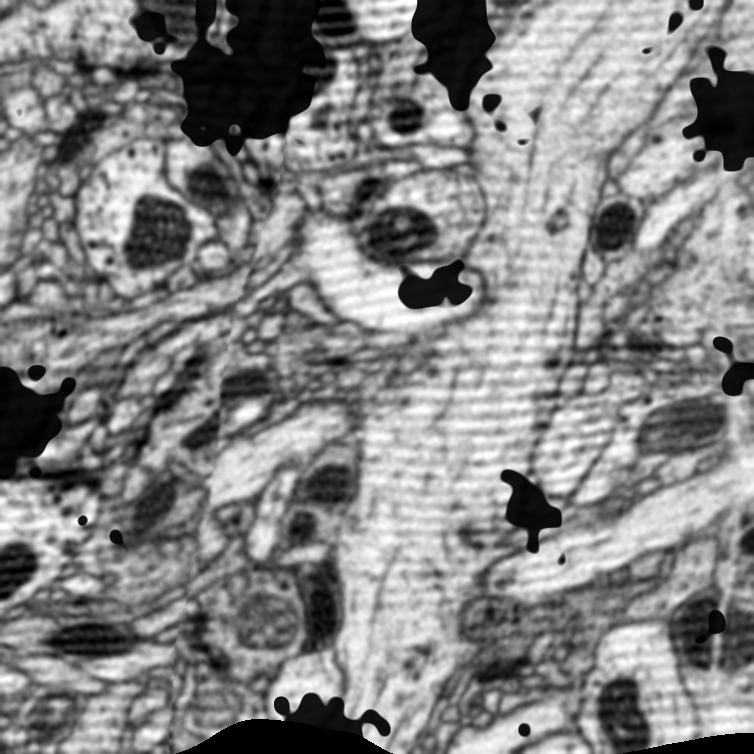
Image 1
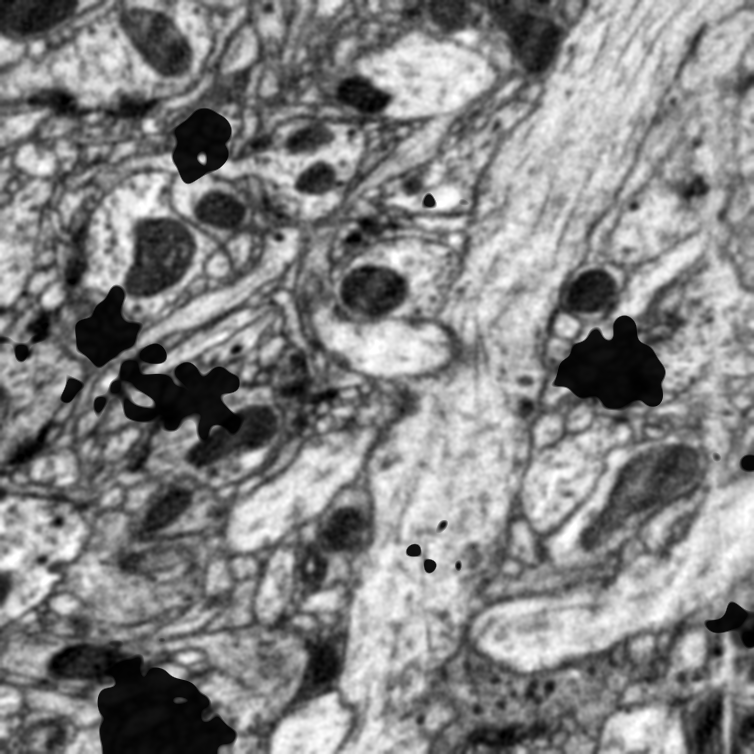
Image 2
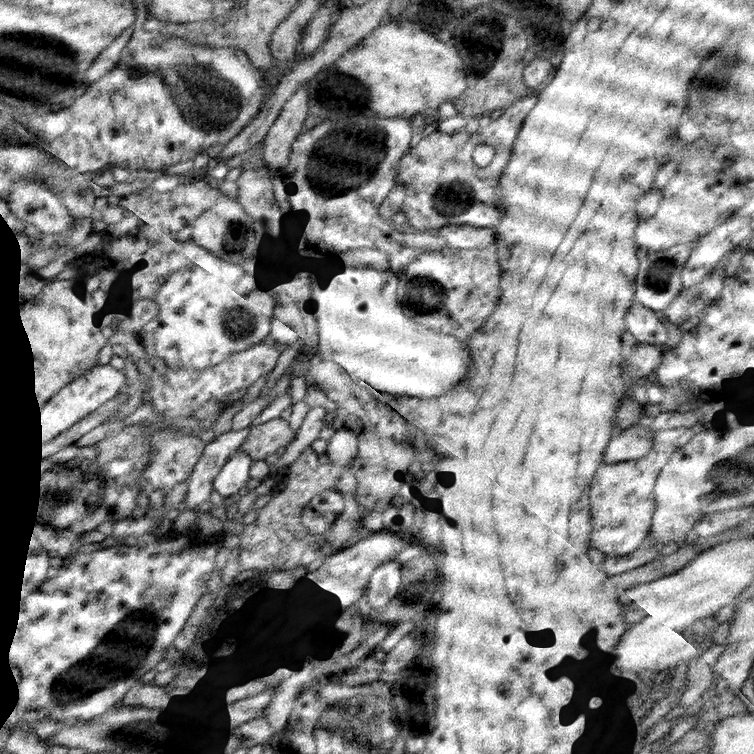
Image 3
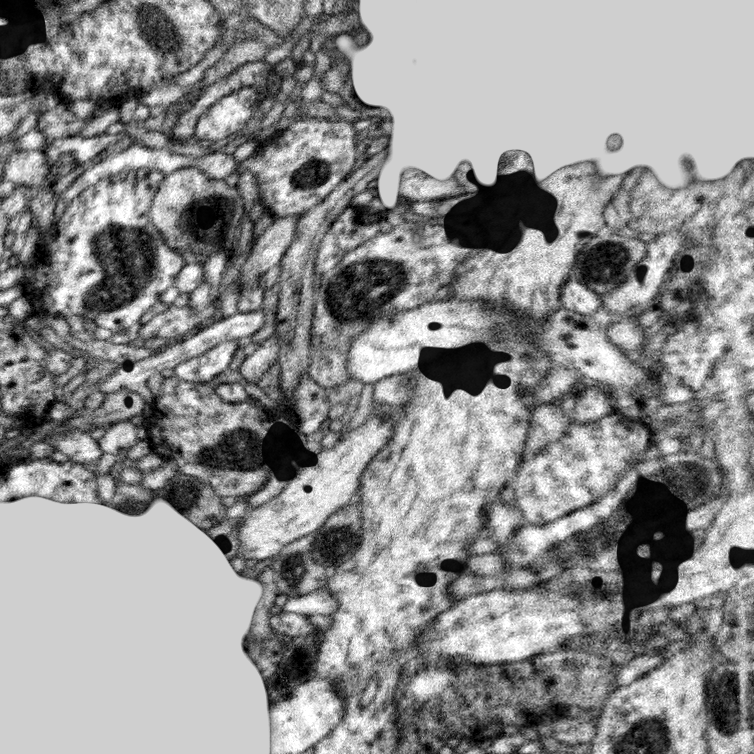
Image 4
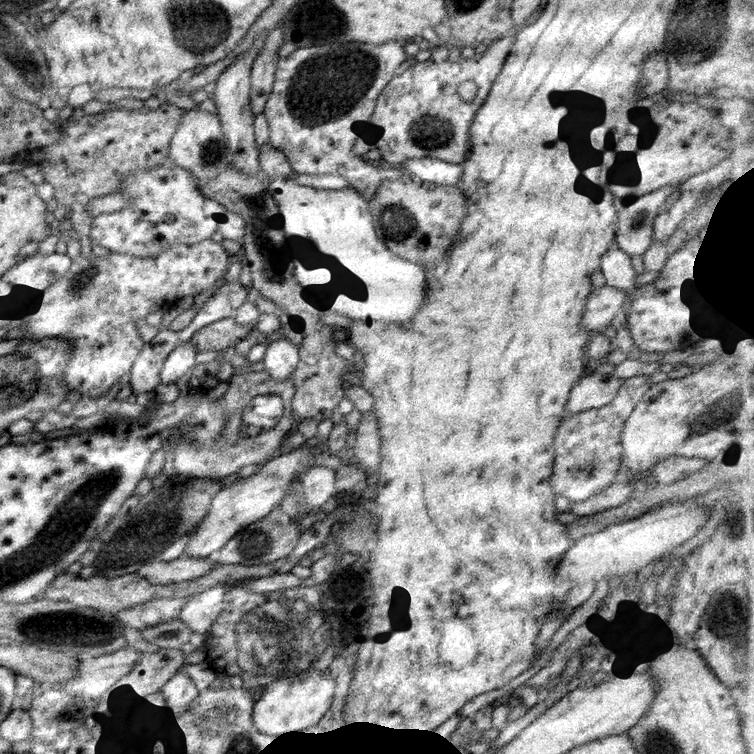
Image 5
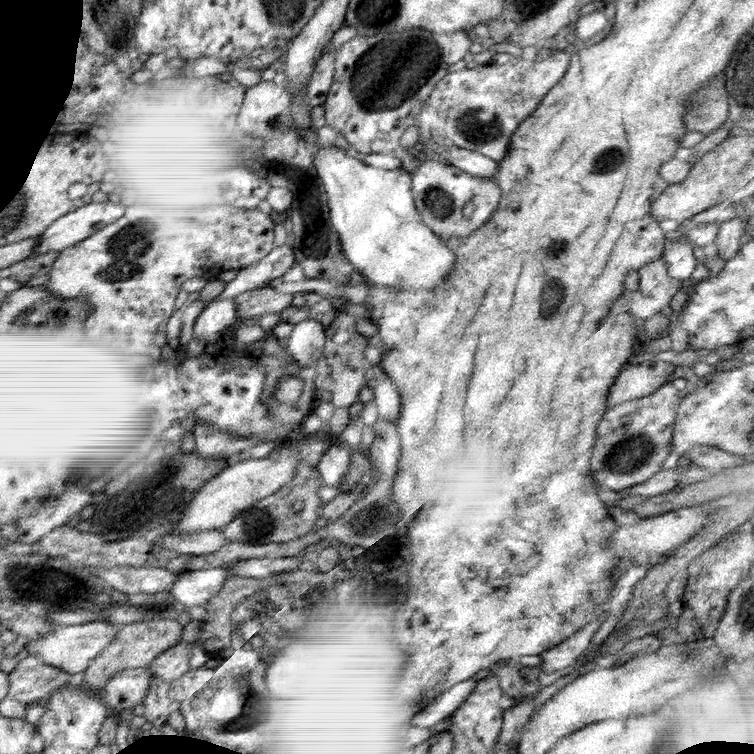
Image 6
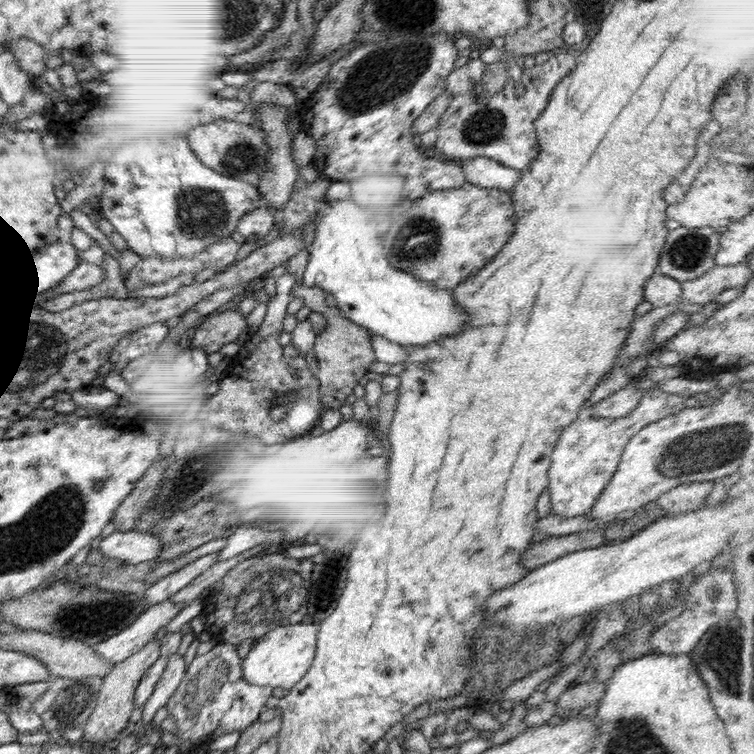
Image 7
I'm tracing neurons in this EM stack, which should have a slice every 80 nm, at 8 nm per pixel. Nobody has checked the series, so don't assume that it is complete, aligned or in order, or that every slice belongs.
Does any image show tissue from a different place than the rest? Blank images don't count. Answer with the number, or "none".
none

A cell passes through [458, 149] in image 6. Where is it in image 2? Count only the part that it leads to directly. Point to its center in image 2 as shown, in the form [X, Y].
[445, 224]

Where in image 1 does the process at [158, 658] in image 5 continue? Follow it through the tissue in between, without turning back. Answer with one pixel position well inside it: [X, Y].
[95, 739]

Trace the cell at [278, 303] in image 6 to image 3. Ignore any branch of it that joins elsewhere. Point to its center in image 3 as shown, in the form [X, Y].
[263, 441]

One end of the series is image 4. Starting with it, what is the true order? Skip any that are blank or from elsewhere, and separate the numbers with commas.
4, 2, 1, 7, 3, 5, 6

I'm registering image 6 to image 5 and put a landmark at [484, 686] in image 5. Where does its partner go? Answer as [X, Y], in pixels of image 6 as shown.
[510, 651]

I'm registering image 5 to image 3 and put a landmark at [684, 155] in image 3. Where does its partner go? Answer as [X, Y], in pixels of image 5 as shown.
[666, 102]

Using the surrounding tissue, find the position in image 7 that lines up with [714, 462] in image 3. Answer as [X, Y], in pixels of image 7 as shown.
[690, 435]

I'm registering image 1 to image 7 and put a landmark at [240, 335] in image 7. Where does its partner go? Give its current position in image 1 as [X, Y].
[184, 368]

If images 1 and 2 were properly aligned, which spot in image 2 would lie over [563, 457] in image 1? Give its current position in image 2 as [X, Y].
[548, 497]

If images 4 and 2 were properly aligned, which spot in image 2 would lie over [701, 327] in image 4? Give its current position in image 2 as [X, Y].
[680, 344]

